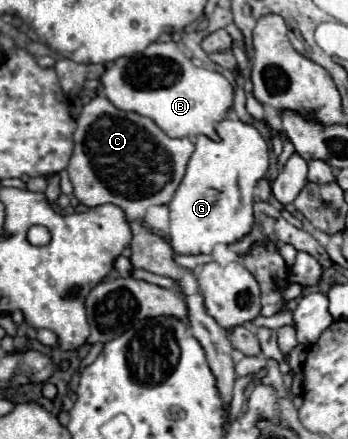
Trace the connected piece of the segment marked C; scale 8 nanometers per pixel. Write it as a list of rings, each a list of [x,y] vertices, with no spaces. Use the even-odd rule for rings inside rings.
[[[98,96],[94,100],[96,102],[88,102],[82,108],[78,116],[78,128],[74,132],[74,152],[68,164],[68,174],[74,186],[74,196],[86,208],[96,208],[102,204],[116,204],[124,210],[128,222],[142,220],[148,206],[162,206],[172,200],[186,172],[190,154],[194,152],[194,144],[190,142],[190,138],[166,136],[150,118],[144,118],[134,112],[122,112],[114,108],[104,96]]]

